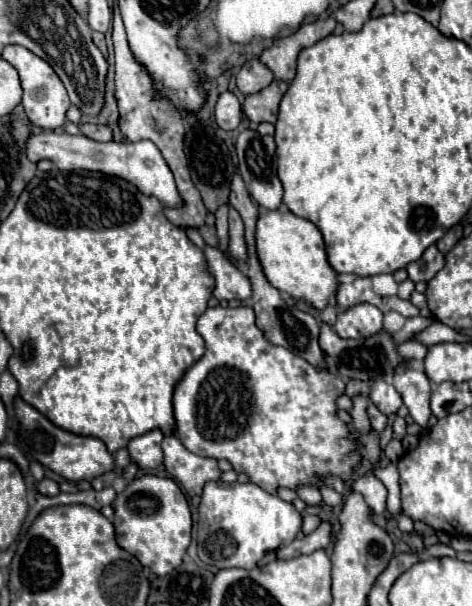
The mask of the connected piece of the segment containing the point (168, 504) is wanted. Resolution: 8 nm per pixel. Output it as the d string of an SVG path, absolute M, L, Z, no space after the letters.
M144 474L118 494L114 502L114 528L120 548L136 556L140 564L148 566L156 576L166 576L182 564L186 548L190 546L192 518L188 502L174 480Z

